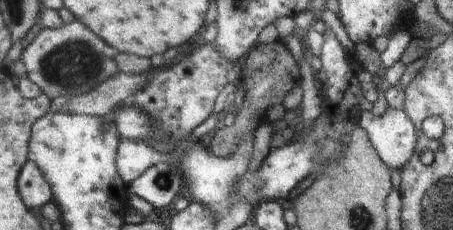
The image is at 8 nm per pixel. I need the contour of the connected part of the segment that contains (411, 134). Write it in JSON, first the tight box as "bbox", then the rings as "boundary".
{"bbox":[357,107,419,171],"boundary":[[[388,107],[382,115],[373,115],[364,110],[357,123],[368,132],[375,150],[393,170],[402,171],[418,151],[419,131],[405,111]]]}

